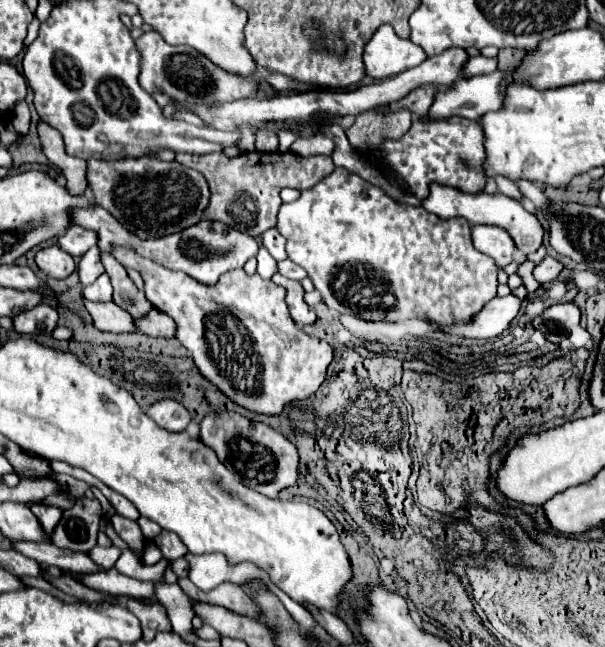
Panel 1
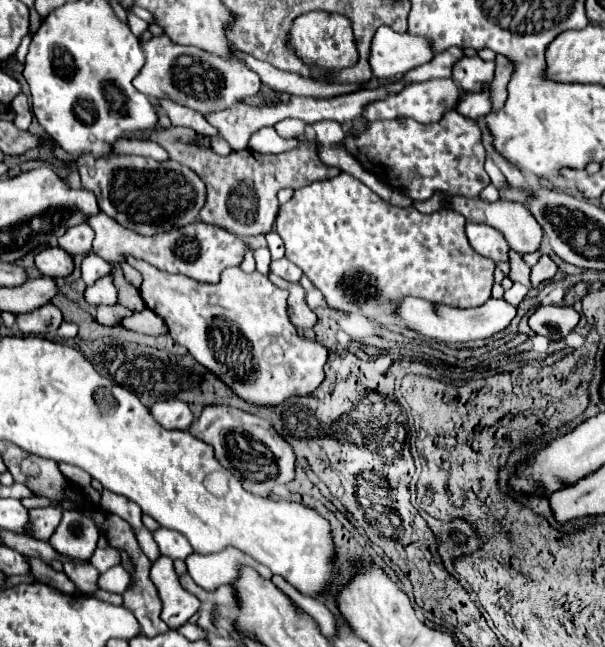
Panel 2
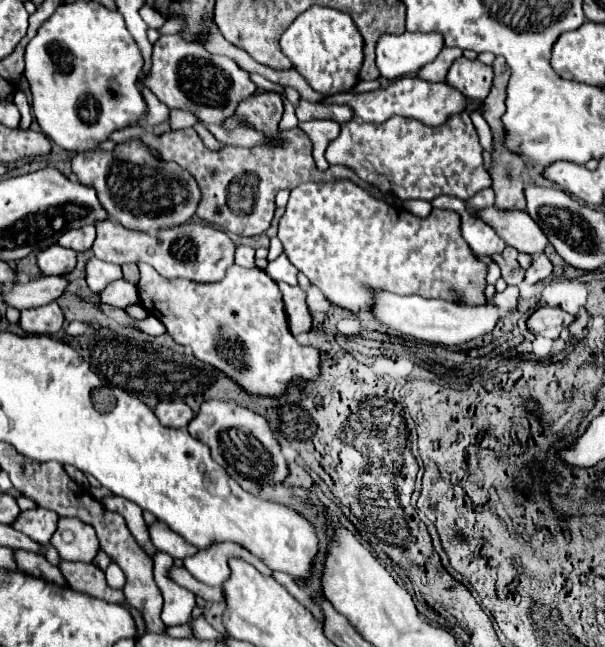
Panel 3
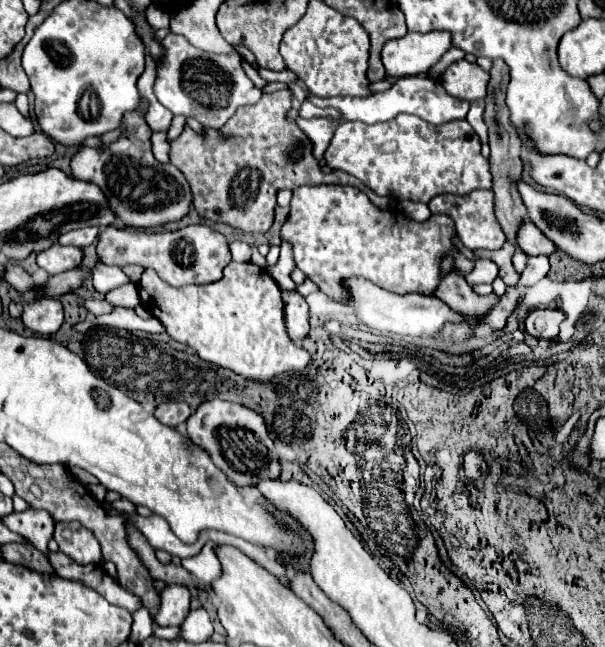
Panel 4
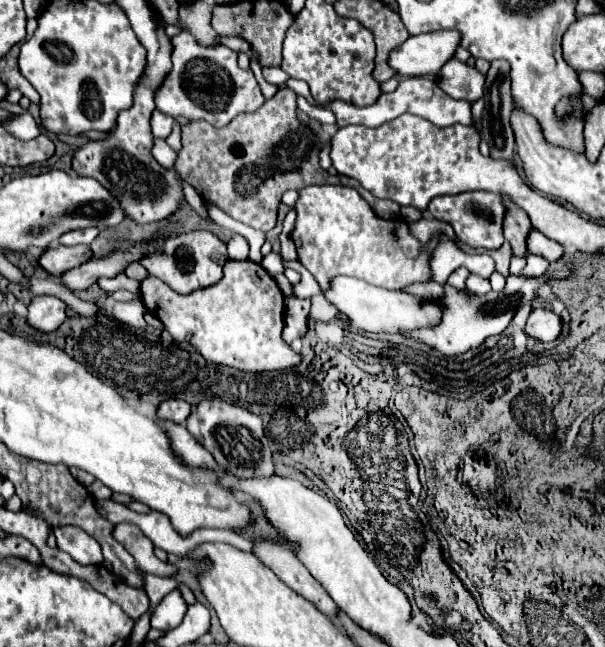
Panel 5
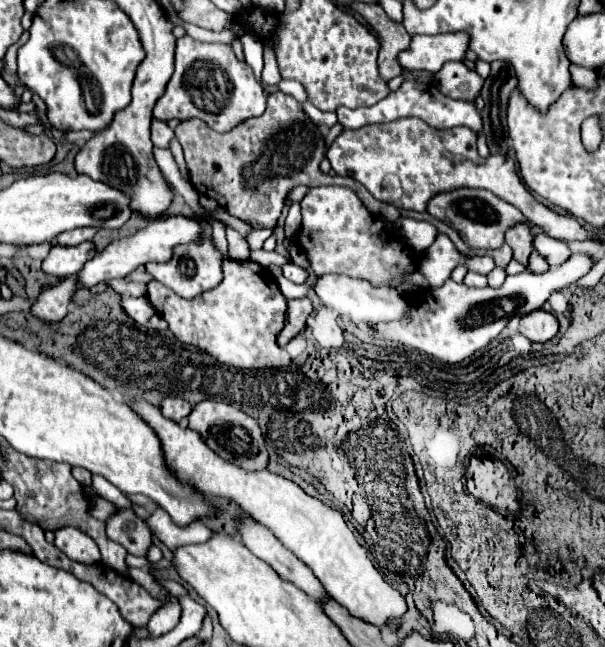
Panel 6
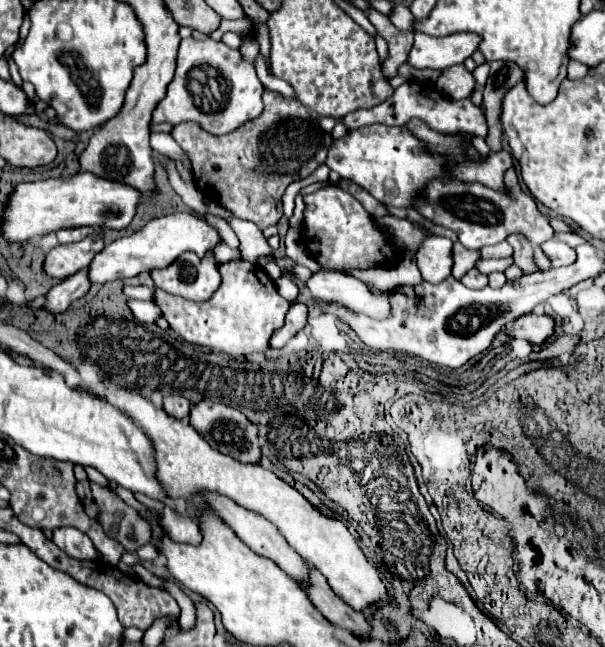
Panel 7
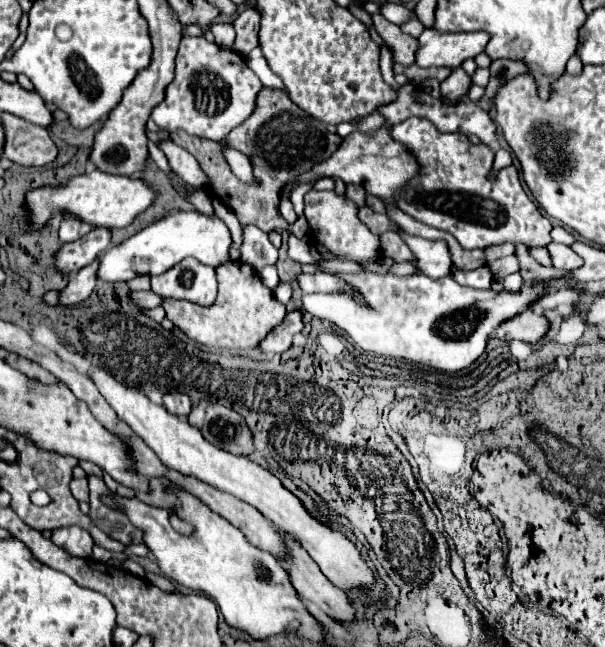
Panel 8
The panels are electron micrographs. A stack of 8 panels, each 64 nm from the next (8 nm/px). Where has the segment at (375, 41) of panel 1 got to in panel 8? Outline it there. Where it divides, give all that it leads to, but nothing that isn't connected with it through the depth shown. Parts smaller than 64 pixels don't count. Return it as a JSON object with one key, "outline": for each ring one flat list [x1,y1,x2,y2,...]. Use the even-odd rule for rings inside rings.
{"outline":[[426,28,418,38,420,48,416,54,416,64,422,68,430,68,430,66,458,68,464,60,476,58,480,52,484,52,488,40,490,40,488,32,438,32,436,28]]}

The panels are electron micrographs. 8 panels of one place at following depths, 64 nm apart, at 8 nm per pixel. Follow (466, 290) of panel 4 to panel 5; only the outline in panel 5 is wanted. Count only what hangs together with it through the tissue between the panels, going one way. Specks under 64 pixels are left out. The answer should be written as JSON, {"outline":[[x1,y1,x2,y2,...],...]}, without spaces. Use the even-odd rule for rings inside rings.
{"outline":[[458,268,458,270,454,270,454,272,450,274,450,278,448,278,448,282,446,282,446,284,450,284,450,286,456,286,456,288,462,288,462,290,464,290,466,288,465,281,469,275,470,272,468,272,466,268],[420,282,420,284,410,284,406,288,402,288,408,294,420,296,420,298,430,298,430,300,440,300,444,296,444,286,436,284,436,282]]}

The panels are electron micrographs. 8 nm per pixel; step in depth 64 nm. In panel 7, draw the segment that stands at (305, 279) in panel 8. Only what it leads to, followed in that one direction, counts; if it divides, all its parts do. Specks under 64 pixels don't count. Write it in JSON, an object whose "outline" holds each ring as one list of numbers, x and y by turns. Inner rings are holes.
{"outline":[[334,270,316,272,306,280,306,286,314,298,344,304,346,308,352,308,354,312,364,312,372,318,388,316,386,294,372,296,372,292,368,292,362,280,352,278,348,274,334,272]]}

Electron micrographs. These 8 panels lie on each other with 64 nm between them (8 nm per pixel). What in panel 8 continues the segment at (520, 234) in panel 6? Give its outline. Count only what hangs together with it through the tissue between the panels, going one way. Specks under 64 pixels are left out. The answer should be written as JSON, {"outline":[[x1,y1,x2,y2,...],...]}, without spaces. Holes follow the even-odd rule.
{"outline":[[516,246,516,256,520,260,520,274,524,282,550,282,556,278,566,278,566,272,560,270,546,270,540,266,524,246]]}

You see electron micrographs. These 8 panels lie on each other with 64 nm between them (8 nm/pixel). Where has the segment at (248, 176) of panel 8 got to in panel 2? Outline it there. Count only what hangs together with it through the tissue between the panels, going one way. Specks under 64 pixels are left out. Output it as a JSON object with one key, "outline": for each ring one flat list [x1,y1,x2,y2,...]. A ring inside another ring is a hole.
{"outline":[[154,36,152,40,144,42,142,48,146,54,146,68,140,70,132,84,146,96,172,100,200,112,202,116,228,110,236,102,258,94,262,86,258,74,254,74,234,58,228,60,216,54,212,56,210,52,196,46,180,46,174,44,168,36]]}

